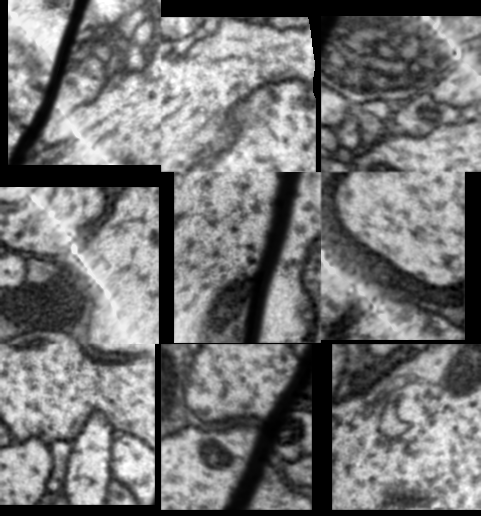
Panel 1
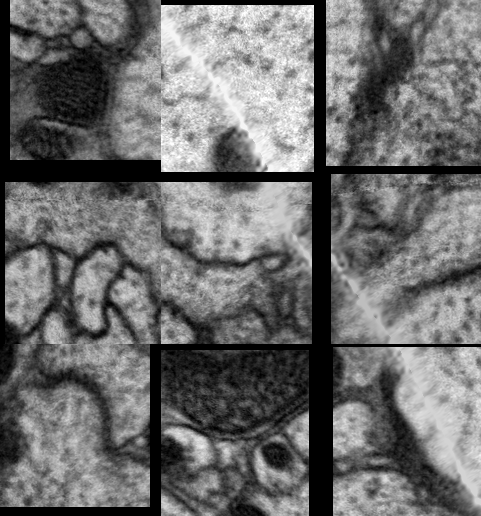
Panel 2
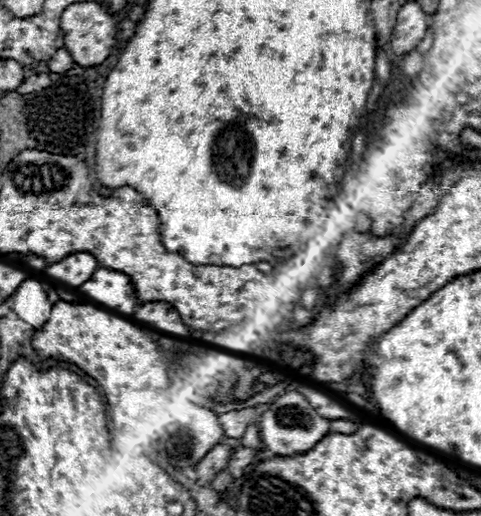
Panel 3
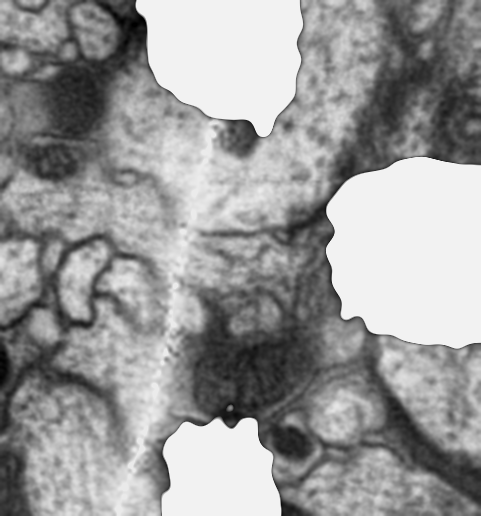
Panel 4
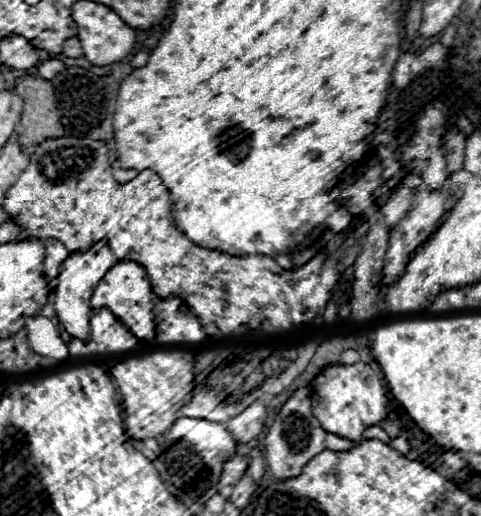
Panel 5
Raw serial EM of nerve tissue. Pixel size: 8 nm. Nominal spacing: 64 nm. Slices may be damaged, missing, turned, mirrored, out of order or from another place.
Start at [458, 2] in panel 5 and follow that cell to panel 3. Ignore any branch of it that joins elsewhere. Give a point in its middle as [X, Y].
[412, 24]

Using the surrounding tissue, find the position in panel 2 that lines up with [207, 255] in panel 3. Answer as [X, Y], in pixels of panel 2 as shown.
[214, 250]

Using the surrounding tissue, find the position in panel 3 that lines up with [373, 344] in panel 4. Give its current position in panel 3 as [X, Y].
[374, 356]

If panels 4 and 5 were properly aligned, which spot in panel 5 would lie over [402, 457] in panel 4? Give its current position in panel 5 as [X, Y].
[397, 452]

